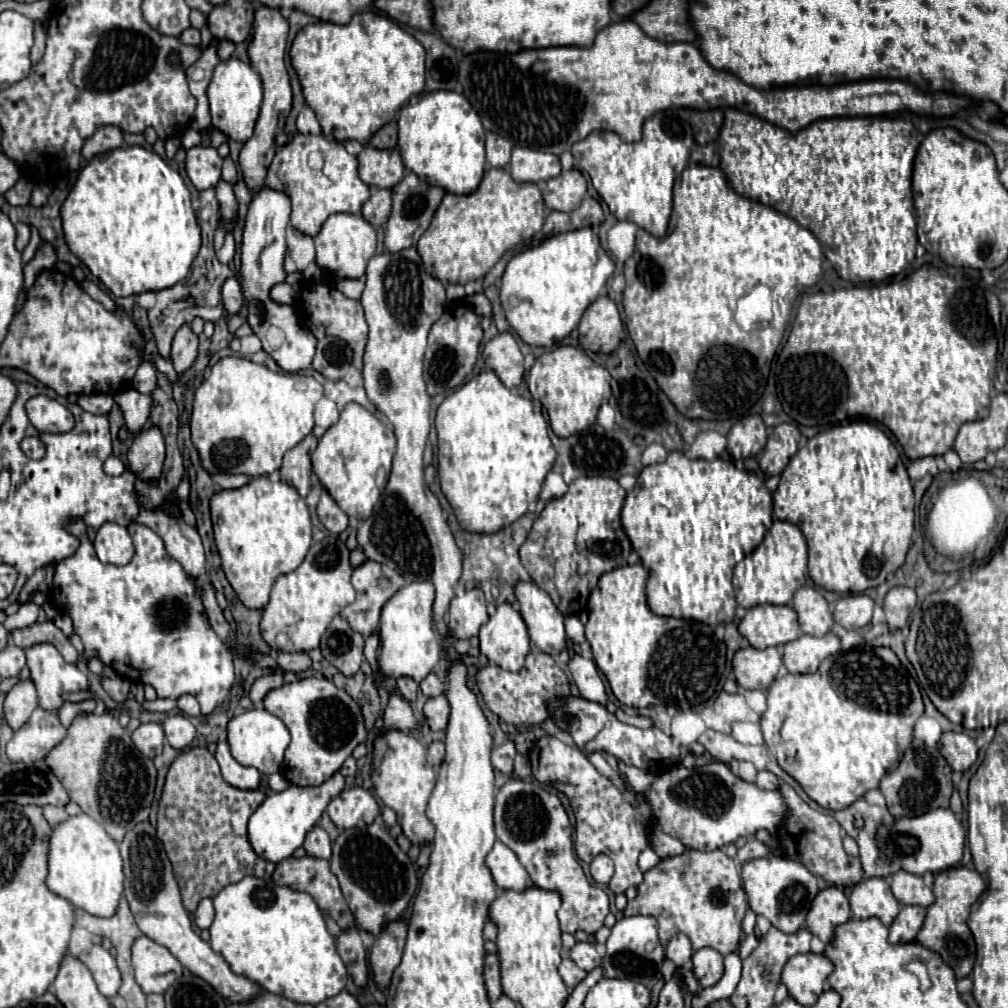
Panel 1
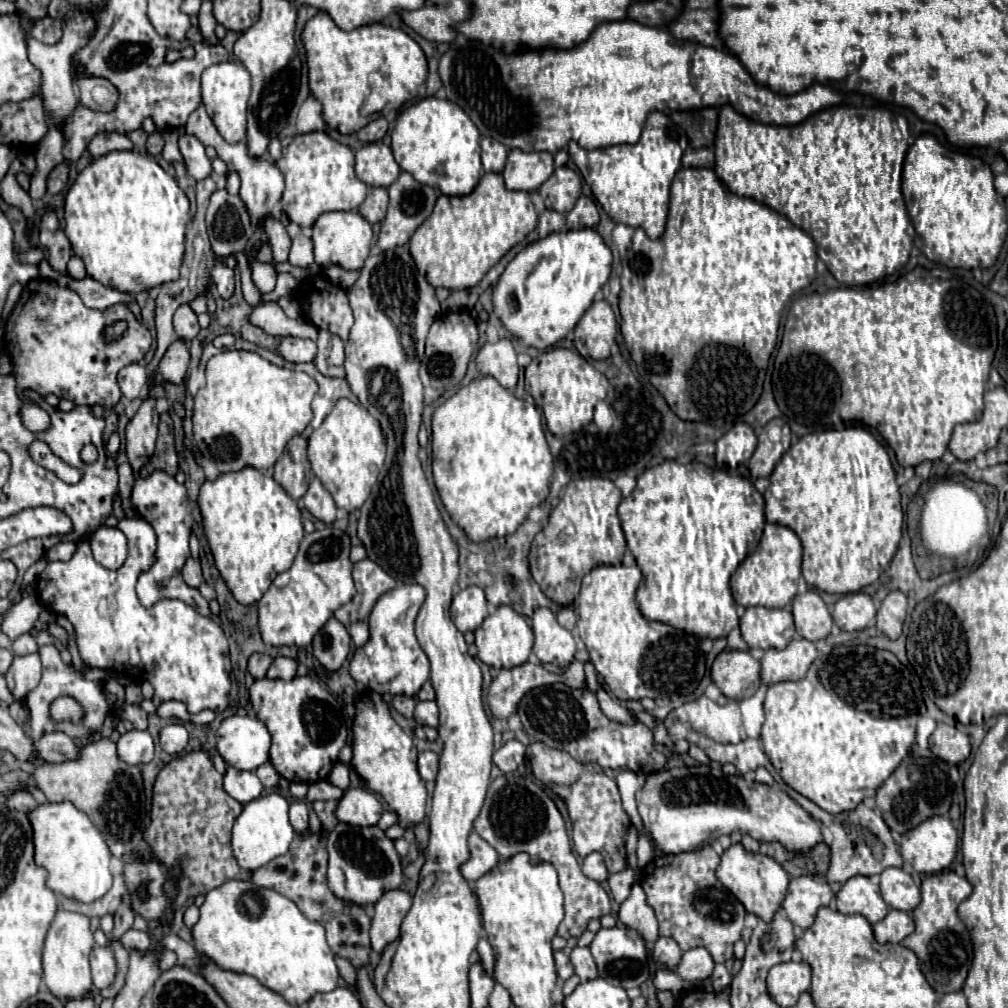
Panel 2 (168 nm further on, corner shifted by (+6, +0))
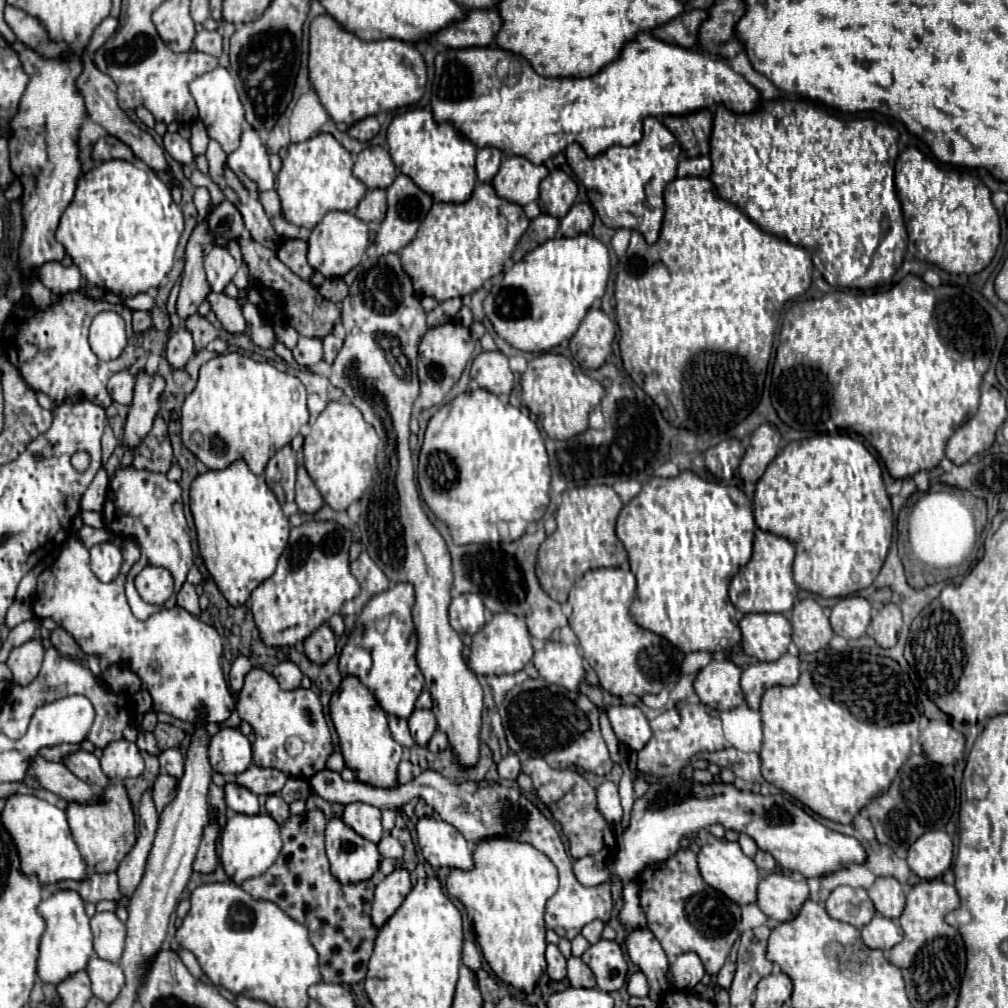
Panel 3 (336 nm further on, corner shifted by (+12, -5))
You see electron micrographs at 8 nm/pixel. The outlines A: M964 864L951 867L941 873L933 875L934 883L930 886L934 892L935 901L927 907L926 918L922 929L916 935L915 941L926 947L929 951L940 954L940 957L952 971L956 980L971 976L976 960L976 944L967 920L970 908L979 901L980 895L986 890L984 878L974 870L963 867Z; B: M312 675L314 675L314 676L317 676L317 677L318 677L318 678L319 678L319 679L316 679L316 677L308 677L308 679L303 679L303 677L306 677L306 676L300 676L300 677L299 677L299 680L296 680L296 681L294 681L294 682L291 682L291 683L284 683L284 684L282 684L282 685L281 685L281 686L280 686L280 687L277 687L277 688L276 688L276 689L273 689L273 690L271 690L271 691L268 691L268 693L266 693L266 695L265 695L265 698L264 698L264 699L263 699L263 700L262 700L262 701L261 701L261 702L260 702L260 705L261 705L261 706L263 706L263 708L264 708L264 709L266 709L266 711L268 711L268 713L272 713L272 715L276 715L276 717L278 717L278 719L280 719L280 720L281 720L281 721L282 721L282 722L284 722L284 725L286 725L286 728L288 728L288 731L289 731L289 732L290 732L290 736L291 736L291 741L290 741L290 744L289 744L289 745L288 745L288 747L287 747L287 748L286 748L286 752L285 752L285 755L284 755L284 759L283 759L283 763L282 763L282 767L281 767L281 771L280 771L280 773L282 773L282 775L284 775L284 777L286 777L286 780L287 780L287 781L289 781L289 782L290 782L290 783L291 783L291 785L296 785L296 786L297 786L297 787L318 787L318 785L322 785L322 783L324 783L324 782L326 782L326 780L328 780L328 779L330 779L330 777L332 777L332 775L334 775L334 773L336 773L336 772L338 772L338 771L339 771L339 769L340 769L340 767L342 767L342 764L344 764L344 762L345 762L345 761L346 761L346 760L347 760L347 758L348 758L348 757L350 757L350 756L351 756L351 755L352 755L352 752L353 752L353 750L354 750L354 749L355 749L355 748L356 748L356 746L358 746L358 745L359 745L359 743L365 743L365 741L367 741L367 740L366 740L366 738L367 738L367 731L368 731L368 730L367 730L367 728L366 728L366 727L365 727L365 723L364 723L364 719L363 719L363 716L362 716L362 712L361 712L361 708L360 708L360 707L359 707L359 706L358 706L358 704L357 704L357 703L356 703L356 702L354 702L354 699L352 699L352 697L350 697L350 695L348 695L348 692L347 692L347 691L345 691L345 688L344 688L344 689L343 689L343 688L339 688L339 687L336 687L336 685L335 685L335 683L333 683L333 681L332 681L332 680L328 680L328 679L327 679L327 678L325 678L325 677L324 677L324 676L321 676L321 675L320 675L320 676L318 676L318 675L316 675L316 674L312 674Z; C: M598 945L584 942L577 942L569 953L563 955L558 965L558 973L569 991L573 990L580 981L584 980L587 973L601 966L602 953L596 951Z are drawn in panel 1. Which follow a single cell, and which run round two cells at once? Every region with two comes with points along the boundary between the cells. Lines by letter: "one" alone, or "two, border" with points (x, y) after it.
A: one
B: one
C: two, border (566, 954), (576, 963), (586, 973)

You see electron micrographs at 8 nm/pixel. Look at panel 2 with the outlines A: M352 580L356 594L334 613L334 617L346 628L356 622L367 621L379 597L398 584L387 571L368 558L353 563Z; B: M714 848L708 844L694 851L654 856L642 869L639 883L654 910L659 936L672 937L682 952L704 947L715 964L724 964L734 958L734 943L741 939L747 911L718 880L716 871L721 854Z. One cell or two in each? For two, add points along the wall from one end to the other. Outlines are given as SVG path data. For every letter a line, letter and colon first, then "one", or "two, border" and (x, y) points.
A: one
B: one

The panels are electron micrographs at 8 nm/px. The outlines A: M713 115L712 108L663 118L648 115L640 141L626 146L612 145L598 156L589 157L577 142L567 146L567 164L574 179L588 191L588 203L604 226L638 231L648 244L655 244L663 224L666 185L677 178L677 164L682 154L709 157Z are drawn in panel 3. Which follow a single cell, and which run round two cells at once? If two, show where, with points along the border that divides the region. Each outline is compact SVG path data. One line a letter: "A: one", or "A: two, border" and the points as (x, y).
A: two, border (662, 118), (662, 122), (677, 140), (682, 153)

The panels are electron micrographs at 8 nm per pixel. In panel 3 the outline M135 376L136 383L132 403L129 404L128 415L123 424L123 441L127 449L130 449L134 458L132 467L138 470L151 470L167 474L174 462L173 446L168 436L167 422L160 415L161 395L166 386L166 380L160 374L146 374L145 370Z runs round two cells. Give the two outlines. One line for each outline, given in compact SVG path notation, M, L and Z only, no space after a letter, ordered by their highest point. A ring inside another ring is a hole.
M145 370L135 376L136 383L132 403L123 424L123 441L127 449L135 449L152 429L156 415L160 414L161 395L166 380L160 374L146 374Z
M160 414L156 415L150 432L135 449L131 449L134 456L131 466L138 470L167 474L174 462L173 446L168 434L167 422Z

